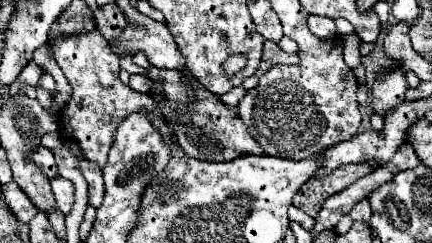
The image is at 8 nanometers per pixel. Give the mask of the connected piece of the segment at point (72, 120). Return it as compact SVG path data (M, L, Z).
M96 29L78 31L72 35L56 35L50 45L52 45L54 57L60 65L60 69L64 71L66 79L70 81L70 85L74 89L64 113L60 115L60 131L68 139L78 141L78 145L84 153L84 159L94 161L100 167L104 167L118 123L126 115L136 113L136 111L154 113L156 111L154 101L150 95L136 93L128 85L120 83L120 79L118 79L118 71L120 71L118 61L120 59L118 59L118 55L112 53L108 41Z

